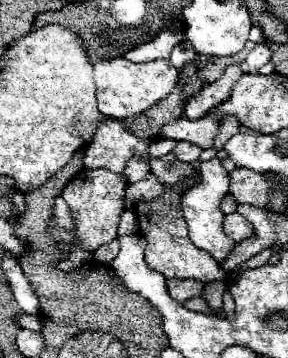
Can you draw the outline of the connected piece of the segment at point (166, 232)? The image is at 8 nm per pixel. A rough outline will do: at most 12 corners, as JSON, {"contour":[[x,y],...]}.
{"contour":[[170,190],[136,206],[148,268],[202,284],[226,274],[194,246]]}

